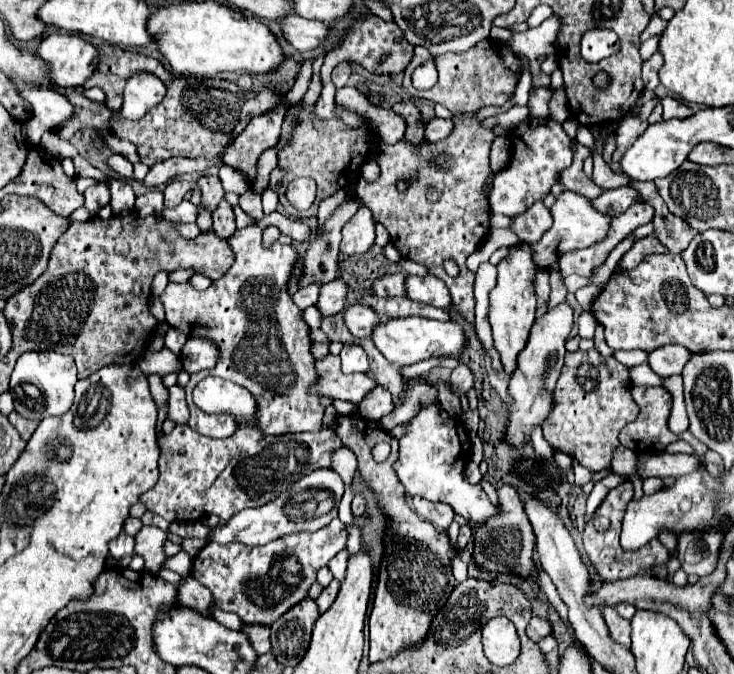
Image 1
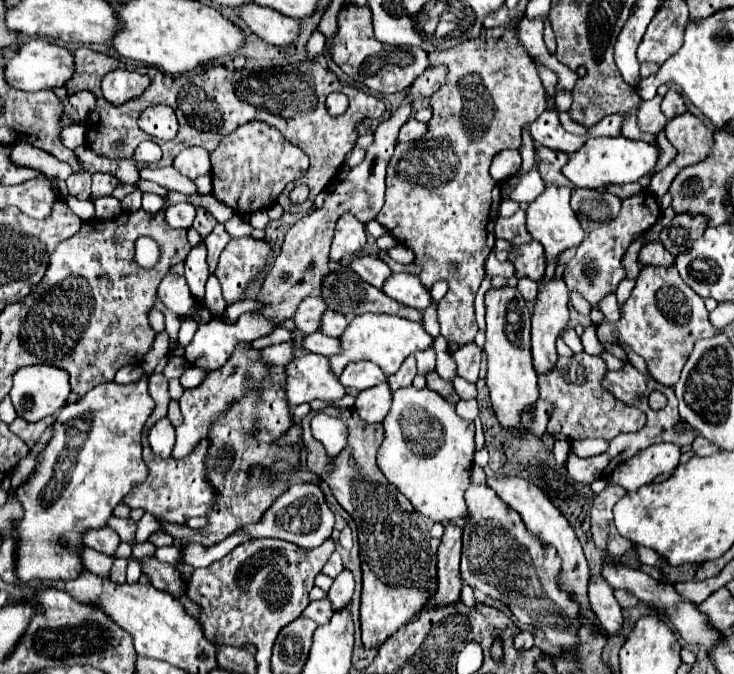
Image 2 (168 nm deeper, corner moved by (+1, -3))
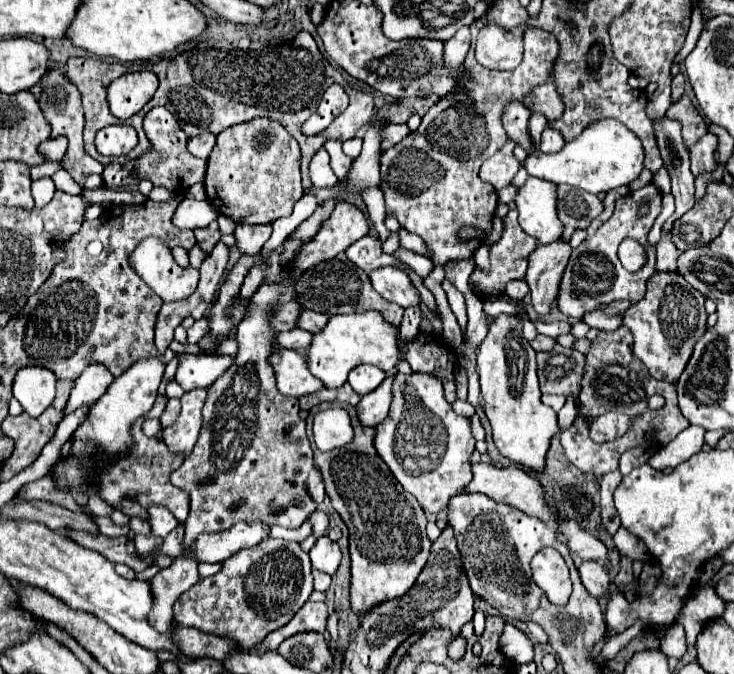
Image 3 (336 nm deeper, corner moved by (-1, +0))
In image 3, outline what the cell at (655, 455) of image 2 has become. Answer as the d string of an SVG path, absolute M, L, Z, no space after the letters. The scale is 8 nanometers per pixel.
M688 426L686 430L682 430L678 434L676 440L672 440L670 444L662 446L660 450L656 450L652 454L652 458L648 460L648 464L654 470L664 470L664 468L674 468L680 462L688 460L692 454L700 452L702 444L704 444L704 428L700 426Z

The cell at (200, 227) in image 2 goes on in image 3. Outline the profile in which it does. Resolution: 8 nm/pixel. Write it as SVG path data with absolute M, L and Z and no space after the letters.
M212 222L212 224L206 226L206 228L196 228L194 234L196 234L196 240L198 240L200 248L202 248L204 252L208 252L208 250L212 250L212 246L220 240L218 222Z

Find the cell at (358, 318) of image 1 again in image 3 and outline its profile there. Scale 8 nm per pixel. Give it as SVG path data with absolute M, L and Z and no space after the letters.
M304 310L304 314L300 314L300 322L298 328L308 330L312 334L316 334L318 330L324 330L324 326L328 324L328 316L320 314L320 312L312 312L312 310Z

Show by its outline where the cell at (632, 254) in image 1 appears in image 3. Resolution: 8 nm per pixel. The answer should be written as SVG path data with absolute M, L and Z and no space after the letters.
M664 236L658 244L656 244L656 270L658 272L676 272L676 258L678 258L678 250L672 244L672 240L668 236Z

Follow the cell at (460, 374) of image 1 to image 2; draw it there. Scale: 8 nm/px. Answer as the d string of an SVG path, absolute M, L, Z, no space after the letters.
M474 341L462 345L454 355L454 361L458 363L458 375L468 379L470 383L478 381L480 373L480 361L482 361L482 347L478 347Z

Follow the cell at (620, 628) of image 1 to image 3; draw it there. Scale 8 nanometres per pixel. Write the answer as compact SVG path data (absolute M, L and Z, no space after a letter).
M582 562L578 566L580 578L584 588L594 596L594 598L608 598L610 596L610 578L606 568L600 562Z

